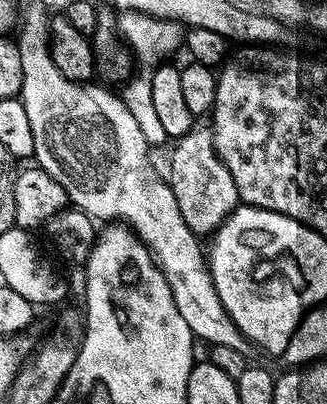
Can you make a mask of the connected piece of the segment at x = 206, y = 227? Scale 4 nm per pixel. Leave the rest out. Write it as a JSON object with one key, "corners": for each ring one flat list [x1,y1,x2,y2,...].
{"corners":[[195,123,188,131,188,135,177,138,173,142,174,150,170,153,170,177,168,173,168,184,172,195,176,195,176,203,180,207,180,215,184,215,184,223,195,235,213,235,222,226,223,221,230,218,230,212,238,208,238,188,232,183,232,175,228,167,220,159,220,155,214,146,214,130,209,124]]}

